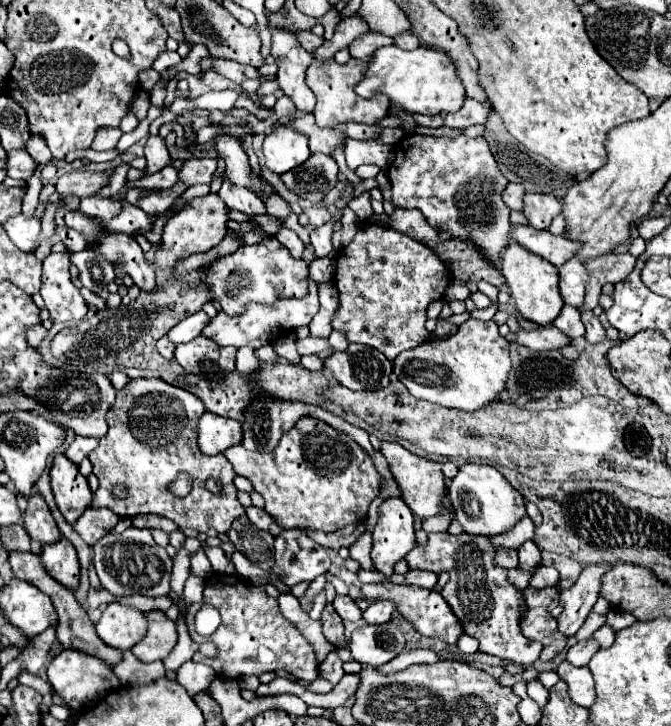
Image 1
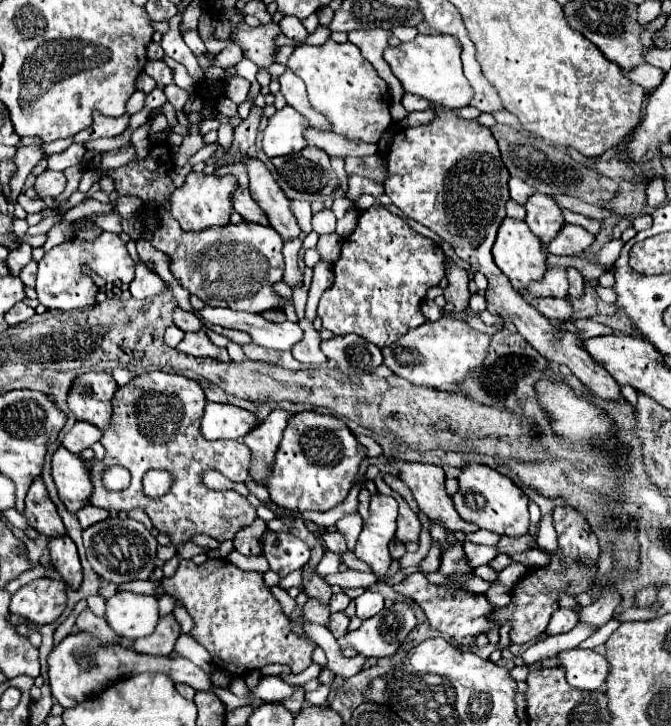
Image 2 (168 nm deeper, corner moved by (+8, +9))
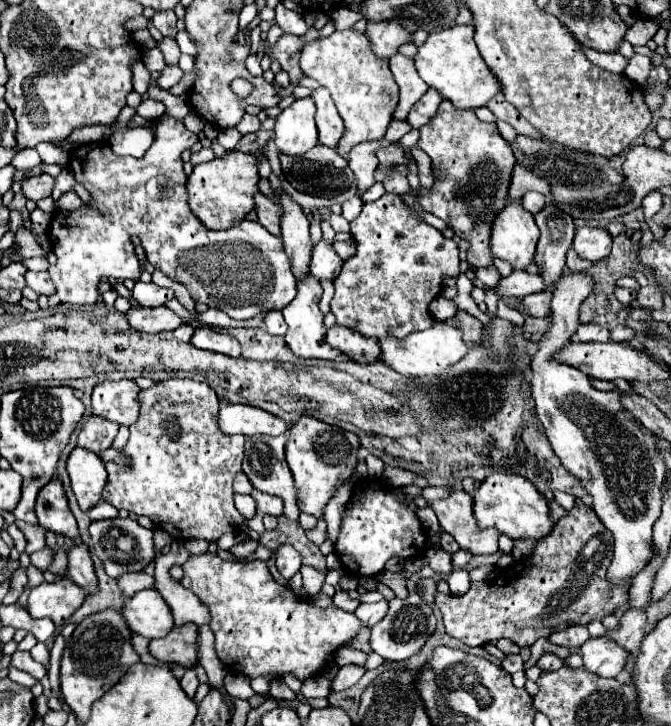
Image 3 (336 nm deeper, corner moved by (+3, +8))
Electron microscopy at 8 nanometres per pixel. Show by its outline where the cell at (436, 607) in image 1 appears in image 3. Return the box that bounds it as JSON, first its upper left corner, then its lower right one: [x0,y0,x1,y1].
[436,500,632,648]

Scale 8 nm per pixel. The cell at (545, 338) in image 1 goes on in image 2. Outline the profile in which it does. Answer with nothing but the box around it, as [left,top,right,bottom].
[575,319,613,341]

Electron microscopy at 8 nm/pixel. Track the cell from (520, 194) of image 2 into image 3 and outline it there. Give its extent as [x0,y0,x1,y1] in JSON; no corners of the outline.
[522,192,546,214]

